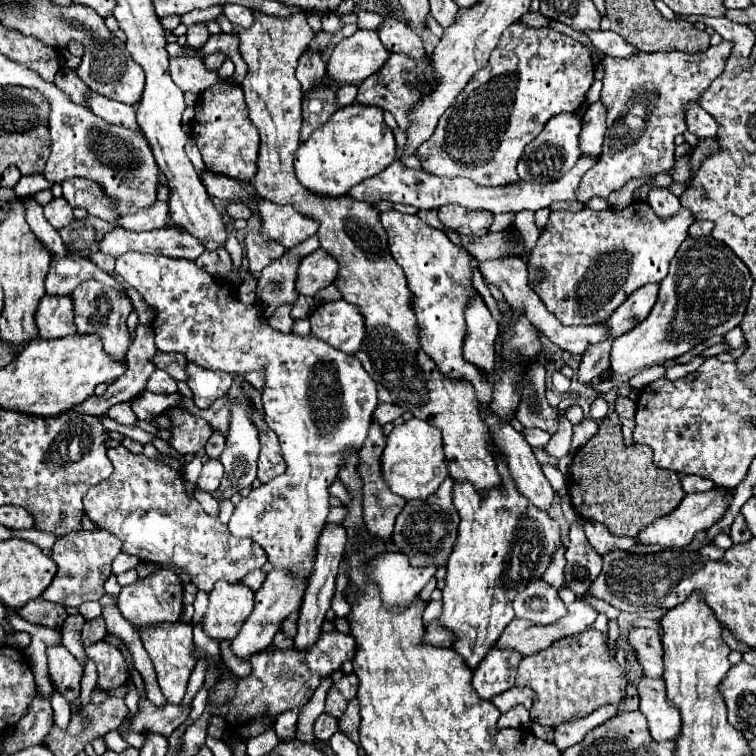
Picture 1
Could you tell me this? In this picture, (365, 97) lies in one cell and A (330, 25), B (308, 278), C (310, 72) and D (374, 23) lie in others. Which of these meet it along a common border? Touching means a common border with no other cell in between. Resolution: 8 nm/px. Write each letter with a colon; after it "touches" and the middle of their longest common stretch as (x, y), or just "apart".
A: apart
B: apart
C: apart
D: apart

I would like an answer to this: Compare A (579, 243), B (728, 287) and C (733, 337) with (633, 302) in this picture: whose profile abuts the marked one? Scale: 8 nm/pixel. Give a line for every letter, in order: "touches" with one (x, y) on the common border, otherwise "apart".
A: touches (629, 296)
B: touches (645, 317)
C: apart

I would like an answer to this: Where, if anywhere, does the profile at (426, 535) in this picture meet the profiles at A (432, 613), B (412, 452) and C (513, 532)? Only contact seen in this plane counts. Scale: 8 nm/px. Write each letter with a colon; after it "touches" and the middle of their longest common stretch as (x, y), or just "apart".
A: apart
B: touches (429, 495)
C: touches (458, 522)

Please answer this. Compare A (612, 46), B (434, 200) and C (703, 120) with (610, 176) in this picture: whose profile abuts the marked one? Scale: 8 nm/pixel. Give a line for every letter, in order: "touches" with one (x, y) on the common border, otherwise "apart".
A: touches (622, 57)
B: touches (582, 176)
C: touches (684, 112)

